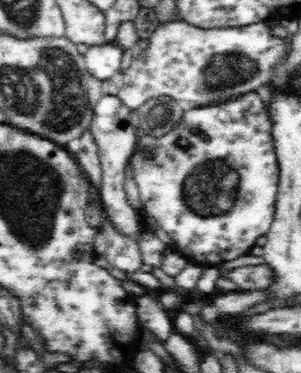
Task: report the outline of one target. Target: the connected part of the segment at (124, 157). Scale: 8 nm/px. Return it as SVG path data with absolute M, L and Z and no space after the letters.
M103 95L93 107L88 129L95 138L101 168L103 168L103 185L101 185L98 199L106 212L106 217L110 219L117 231L121 235L134 237L142 229L142 218L140 213L128 203L124 189L126 163L134 154L138 140L137 128L129 122L129 119L131 119L131 110L116 95Z

